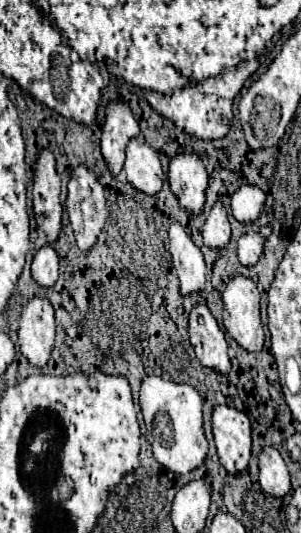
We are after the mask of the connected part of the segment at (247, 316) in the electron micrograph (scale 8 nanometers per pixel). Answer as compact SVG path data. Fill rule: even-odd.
M235 277L223 293L223 325L247 351L261 351L265 333L259 317L259 291L247 277Z

